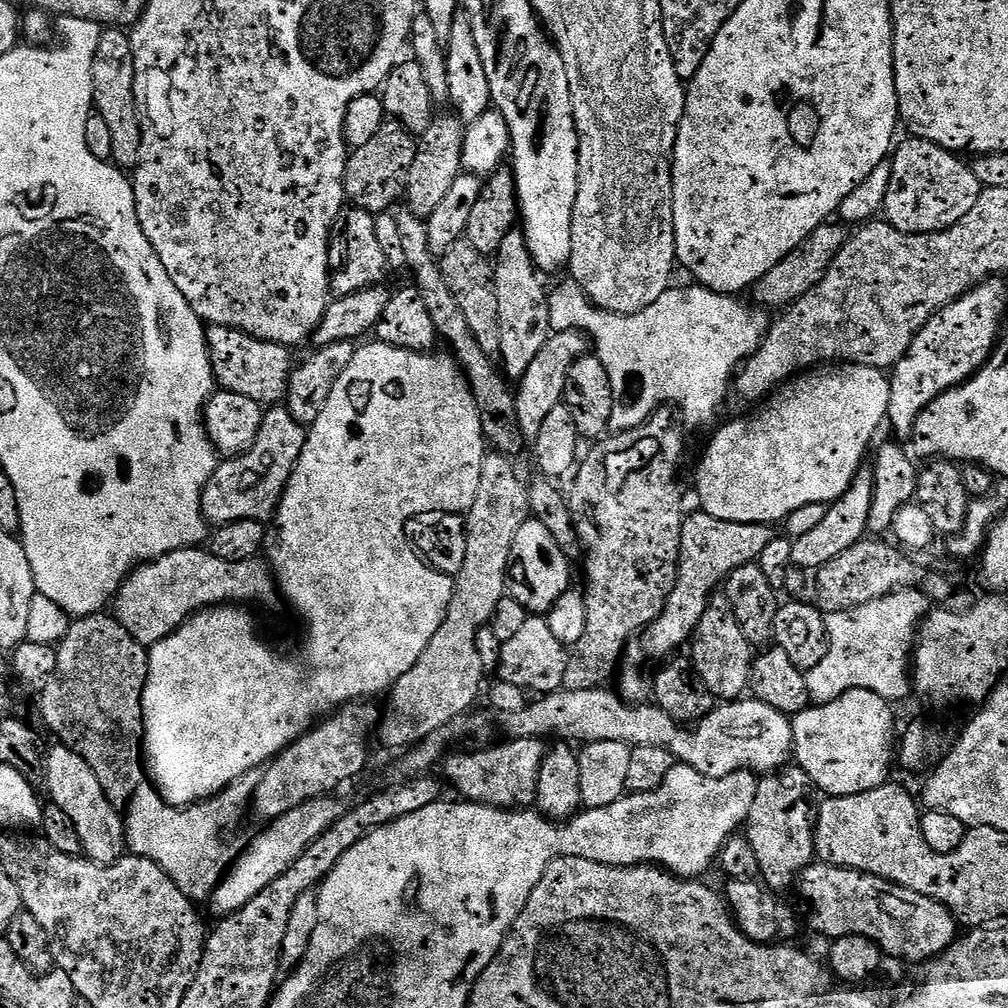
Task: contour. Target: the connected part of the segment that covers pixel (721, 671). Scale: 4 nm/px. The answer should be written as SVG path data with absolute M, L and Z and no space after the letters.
M713 598L706 606L696 632L692 635L691 648L690 663L702 678L702 682L710 686L717 701L739 700L749 691L752 682L754 646L743 633L742 626L738 624L738 618L727 598Z

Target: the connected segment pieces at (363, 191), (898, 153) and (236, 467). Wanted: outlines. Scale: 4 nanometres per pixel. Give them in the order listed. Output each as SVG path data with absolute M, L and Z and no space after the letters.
M391 118L385 119L378 134L366 146L358 146L348 153L344 175L345 197L355 207L377 213L395 209L395 204L405 199L410 182L410 166L414 166L418 140L404 125Z
M912 138L909 144L904 144L899 148L900 145L894 152L892 181L884 203L883 215L887 223L893 224L895 228L903 232L941 232L954 226L962 218L966 218L966 214L970 214L974 202L978 202L982 191L978 178L972 173L971 163L963 164L960 161L963 159L957 153L938 146L933 140Z
M269 407L262 418L262 430L258 430L254 446L240 456L221 459L210 482L206 482L202 510L209 525L219 526L239 520L271 521L302 454L305 435L305 425L294 422L287 407Z

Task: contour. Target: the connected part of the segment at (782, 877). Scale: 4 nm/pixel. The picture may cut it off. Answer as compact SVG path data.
M800 766L789 767L788 776L768 774L756 785L754 806L746 821L746 835L758 857L763 883L777 894L797 883L801 872L817 859L816 832L818 812L812 808L814 781Z

